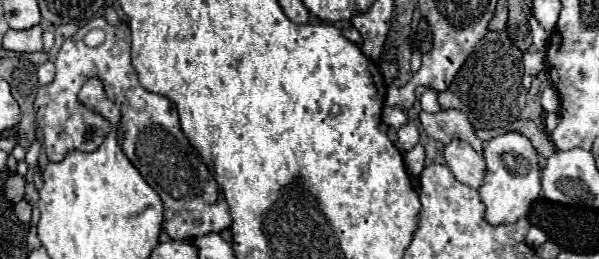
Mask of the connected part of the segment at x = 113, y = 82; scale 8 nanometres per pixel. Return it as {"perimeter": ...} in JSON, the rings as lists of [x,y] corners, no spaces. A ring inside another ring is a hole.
{"perimeter":[[[104,16],[92,18],[62,44],[54,64],[56,76],[52,84],[40,86],[36,94],[36,122],[44,134],[44,150],[50,162],[64,160],[64,156],[72,150],[94,152],[104,141],[110,124],[88,106],[82,106],[78,100],[82,84],[88,78],[98,78],[104,84],[106,96],[120,110],[120,148],[124,150],[126,158],[134,164],[134,168],[142,174],[142,178],[162,198],[164,208],[176,212],[172,218],[164,220],[164,232],[172,240],[186,240],[210,232],[220,234],[232,224],[226,198],[220,192],[212,172],[202,162],[200,154],[190,146],[188,138],[184,136],[174,104],[166,96],[148,92],[140,86],[138,76],[130,64],[130,28],[126,22],[112,26]],[[94,28],[104,30],[106,40],[96,48],[88,48],[84,44],[84,36]],[[90,126],[94,132],[91,139],[86,139],[86,130]],[[202,174],[210,174],[210,180],[202,180]]]}

